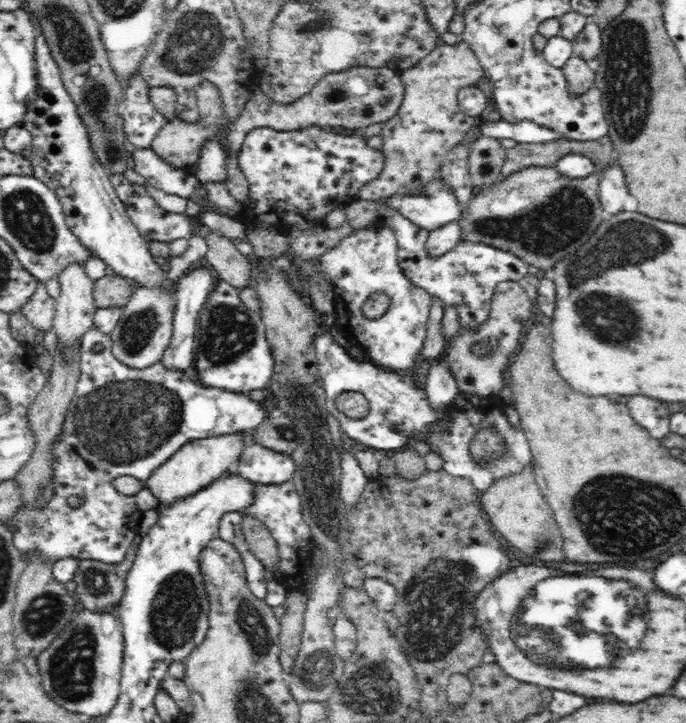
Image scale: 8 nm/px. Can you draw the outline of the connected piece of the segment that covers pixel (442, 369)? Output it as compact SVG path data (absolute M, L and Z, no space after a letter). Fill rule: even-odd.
M441 360L431 362L428 367L425 389L430 405L436 409L448 404L459 393L454 375Z

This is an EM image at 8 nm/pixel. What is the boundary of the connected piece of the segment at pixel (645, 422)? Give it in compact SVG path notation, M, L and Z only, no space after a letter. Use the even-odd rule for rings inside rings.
M634 395L624 406L628 406L627 410L630 410L632 418L652 437L662 439L668 434L670 416L668 417L666 411L666 403L646 396Z

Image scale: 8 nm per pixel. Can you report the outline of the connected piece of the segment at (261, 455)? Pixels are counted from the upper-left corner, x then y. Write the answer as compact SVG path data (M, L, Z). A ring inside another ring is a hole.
M247 443L235 470L243 478L262 484L282 484L291 481L295 463L291 455L270 450L259 443Z

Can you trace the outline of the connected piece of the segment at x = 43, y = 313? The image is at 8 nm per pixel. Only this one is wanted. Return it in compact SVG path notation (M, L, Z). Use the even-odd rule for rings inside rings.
M38 282L32 298L21 307L20 311L34 328L46 333L53 330L53 322L56 316L55 308L56 299L50 296L45 283Z

